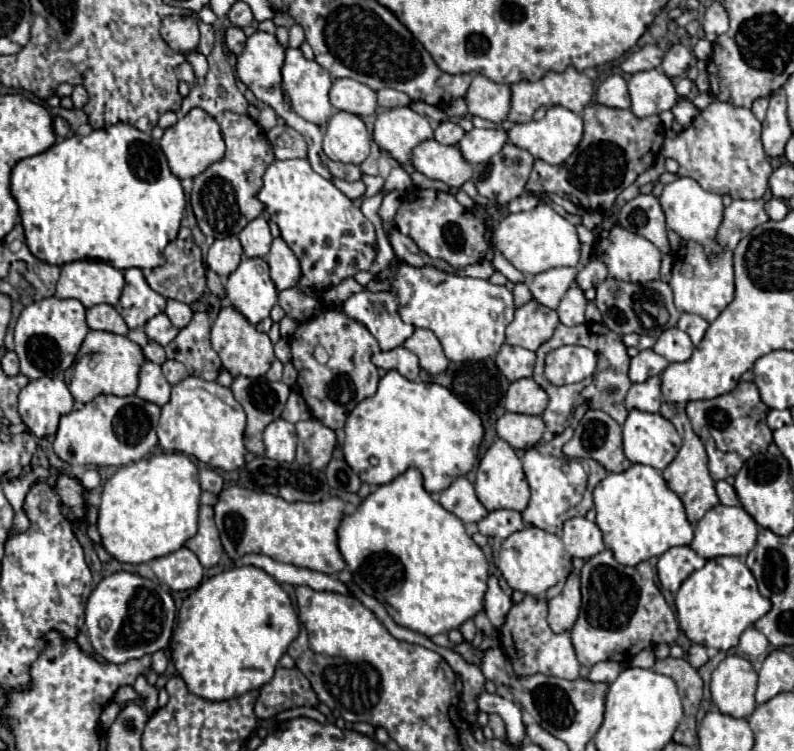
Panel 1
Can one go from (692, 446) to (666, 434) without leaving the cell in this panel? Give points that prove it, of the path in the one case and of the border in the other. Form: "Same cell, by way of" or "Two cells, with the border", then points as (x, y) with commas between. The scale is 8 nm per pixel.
Two cells, with the border (659, 412), (673, 423), (682, 437), (682, 445), (677, 456), (662, 471)

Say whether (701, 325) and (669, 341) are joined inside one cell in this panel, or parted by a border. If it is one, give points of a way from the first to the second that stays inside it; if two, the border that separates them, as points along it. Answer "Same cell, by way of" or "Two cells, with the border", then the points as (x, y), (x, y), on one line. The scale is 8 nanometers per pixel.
Two cells, with the border (677, 326), (679, 327), (679, 329), (685, 331), (687, 335), (689, 335), (691, 341), (693, 342), (693, 345), (695, 346)

